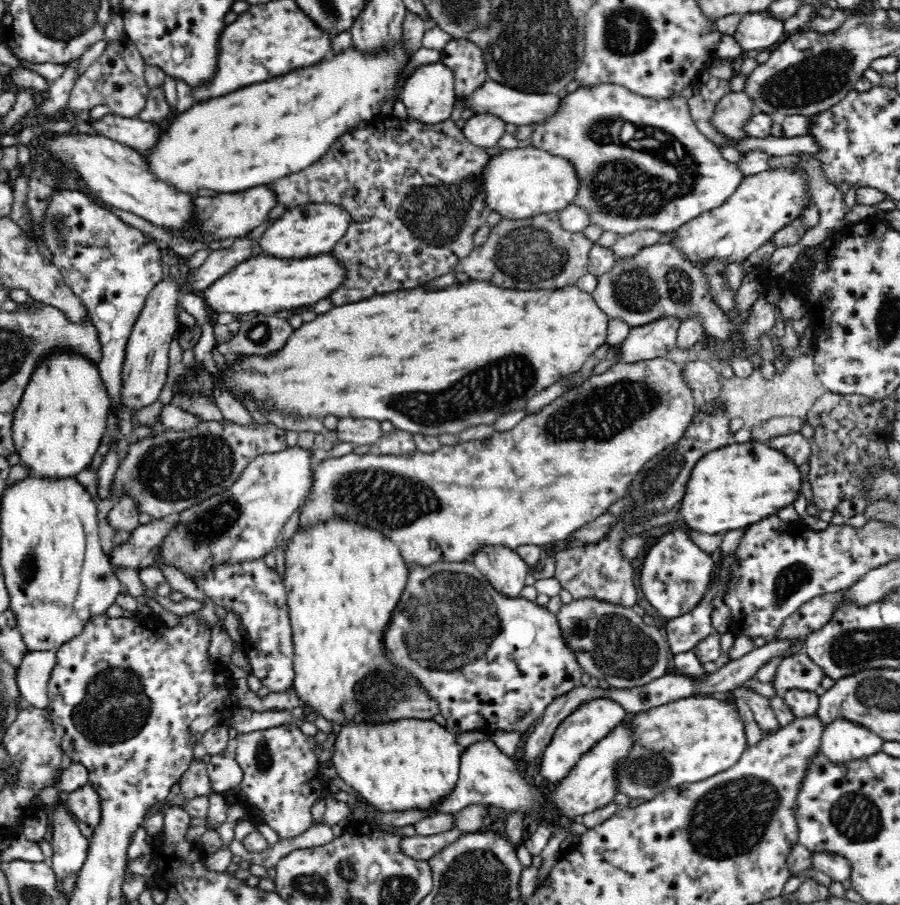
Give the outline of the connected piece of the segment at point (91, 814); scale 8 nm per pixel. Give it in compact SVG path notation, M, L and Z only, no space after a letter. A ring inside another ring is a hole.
M90 783L69 792L65 801L77 821L94 828L101 822L100 797Z

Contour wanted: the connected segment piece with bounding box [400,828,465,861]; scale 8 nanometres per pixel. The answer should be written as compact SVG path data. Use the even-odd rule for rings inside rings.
M452 828L431 836L416 835L404 837L402 842L400 842L400 851L412 859L428 861L432 856L438 854L440 850L450 846L452 842L458 842L458 838L462 838L464 835L462 830Z

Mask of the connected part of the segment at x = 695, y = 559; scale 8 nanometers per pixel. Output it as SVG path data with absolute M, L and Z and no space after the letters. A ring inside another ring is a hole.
M684 529L668 531L646 551L640 570L640 588L646 600L665 619L688 614L701 604L710 580L716 558L700 549Z

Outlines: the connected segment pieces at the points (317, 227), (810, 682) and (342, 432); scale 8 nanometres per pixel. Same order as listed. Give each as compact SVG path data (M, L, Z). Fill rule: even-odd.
M328 202L310 203L287 210L265 230L258 244L272 257L294 259L330 252L346 234L350 226L350 213L340 205Z
M803 651L784 657L772 682L781 695L790 689L817 692L825 677L824 671Z
M339 418L336 433L340 441L358 446L375 444L382 436L380 421L371 418Z

